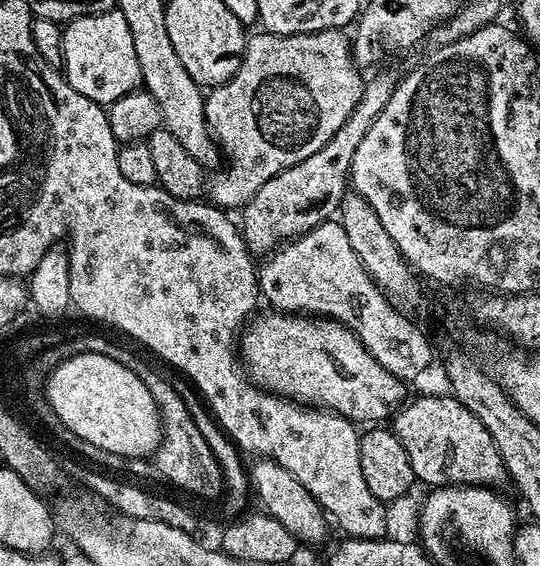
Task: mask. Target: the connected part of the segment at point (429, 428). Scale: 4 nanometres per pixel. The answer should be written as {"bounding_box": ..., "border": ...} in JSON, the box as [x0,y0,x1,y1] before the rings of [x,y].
{"bounding_box":[394,396,506,488],"border":[[[445,396],[445,398],[420,398],[417,402],[409,401],[407,404],[400,407],[395,415],[394,433],[400,438],[402,448],[406,448],[406,456],[410,456],[410,468],[414,468],[417,479],[422,483],[425,482],[425,487],[435,488],[437,486],[487,486],[489,488],[499,487],[500,481],[505,481],[506,475],[504,472],[504,461],[498,452],[498,448],[494,444],[494,440],[490,436],[490,432],[486,432],[486,424],[482,424],[482,420],[478,420],[478,416],[474,416],[474,412],[470,412],[462,403],[454,397]]]}

